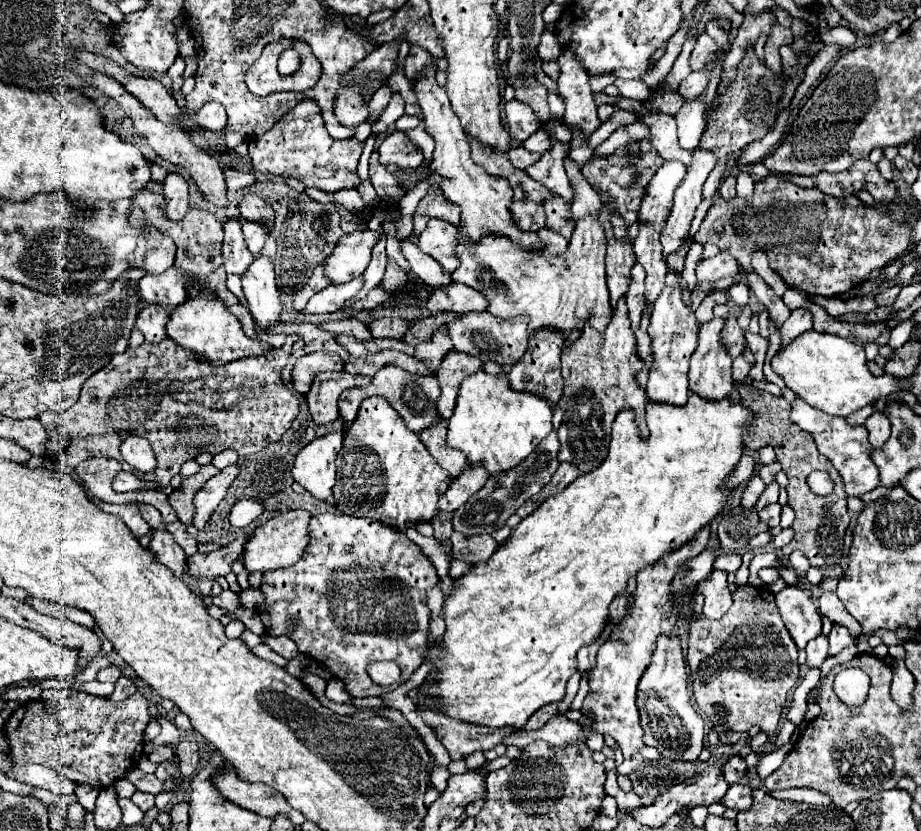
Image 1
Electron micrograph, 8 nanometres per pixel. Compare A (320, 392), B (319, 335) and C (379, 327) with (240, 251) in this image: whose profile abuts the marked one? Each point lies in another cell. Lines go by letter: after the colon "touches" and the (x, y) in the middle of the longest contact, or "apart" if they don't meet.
A: apart
B: apart
C: apart

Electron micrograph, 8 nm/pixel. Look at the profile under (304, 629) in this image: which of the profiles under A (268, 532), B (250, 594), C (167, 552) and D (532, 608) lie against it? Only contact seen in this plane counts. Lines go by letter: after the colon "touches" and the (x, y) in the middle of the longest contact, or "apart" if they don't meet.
A: touches (300, 556)
B: touches (262, 597)
C: apart
D: touches (424, 652)

